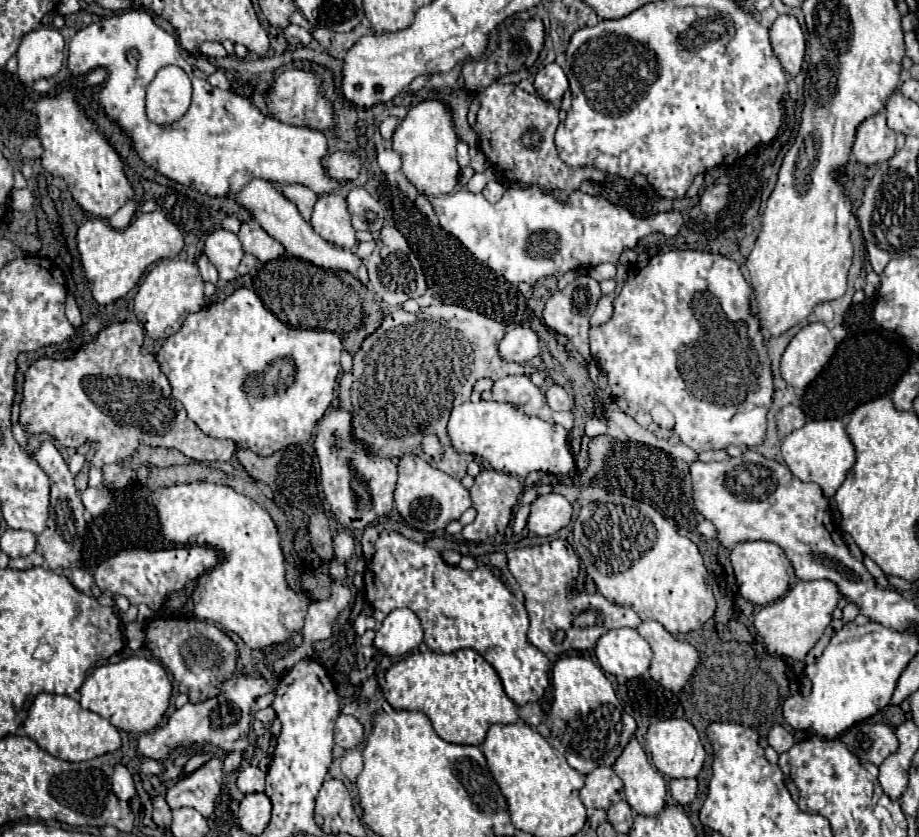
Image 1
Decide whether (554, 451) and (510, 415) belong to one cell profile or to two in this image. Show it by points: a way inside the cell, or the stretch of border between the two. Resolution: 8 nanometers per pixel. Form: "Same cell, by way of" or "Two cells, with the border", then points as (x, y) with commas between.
Same cell, by way of (531, 437)

